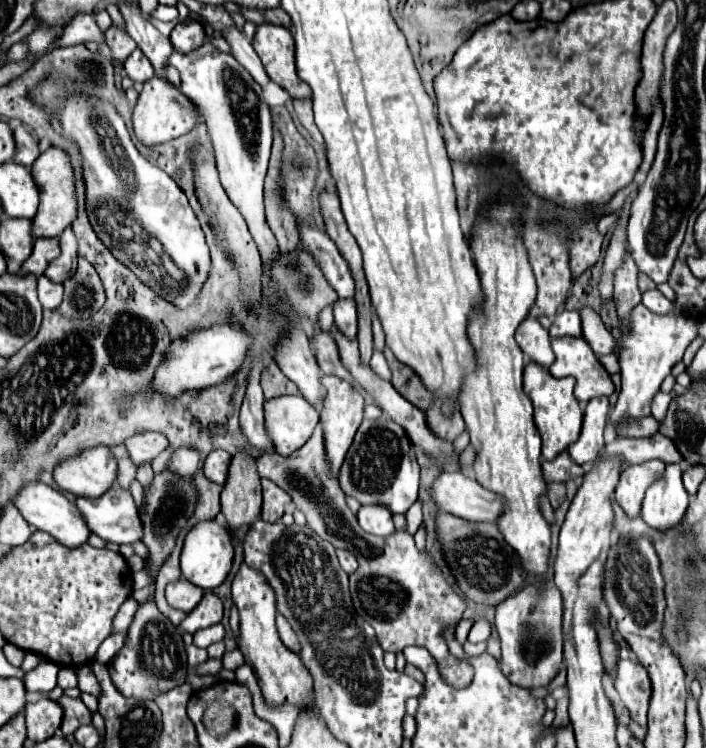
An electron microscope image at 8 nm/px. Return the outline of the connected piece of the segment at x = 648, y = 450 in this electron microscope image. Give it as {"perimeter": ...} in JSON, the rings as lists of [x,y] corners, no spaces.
{"perimeter":[[[660,433],[646,437],[646,439],[624,439],[624,437],[620,439],[618,437],[610,445],[606,445],[604,455],[610,455],[610,457],[622,455],[628,465],[644,463],[650,459],[660,459],[664,463],[682,461],[682,455],[680,455],[680,451],[676,451],[676,445]]]}

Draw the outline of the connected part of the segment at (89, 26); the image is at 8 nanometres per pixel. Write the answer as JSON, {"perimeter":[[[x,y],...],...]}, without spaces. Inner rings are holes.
{"perimeter":[[[80,13],[80,15],[74,15],[74,19],[70,19],[64,25],[64,29],[58,35],[56,43],[52,45],[52,49],[68,47],[68,45],[78,45],[78,43],[86,43],[86,41],[104,43],[104,33],[98,29],[98,25],[96,25],[92,15]]]}

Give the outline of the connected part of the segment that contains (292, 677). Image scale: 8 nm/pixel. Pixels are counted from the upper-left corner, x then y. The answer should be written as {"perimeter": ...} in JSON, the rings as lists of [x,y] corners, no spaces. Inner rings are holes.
{"perimeter":[[[242,563],[240,571],[232,581],[232,601],[240,611],[240,637],[238,649],[242,651],[246,663],[252,667],[262,695],[268,705],[292,703],[298,709],[306,709],[312,705],[312,677],[304,667],[302,659],[292,653],[278,637],[276,631],[276,597],[264,575],[246,563]]]}

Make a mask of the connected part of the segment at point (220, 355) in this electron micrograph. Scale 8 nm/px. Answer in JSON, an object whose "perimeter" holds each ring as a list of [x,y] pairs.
{"perimeter":[[[218,325],[212,329],[196,331],[186,341],[172,343],[164,363],[158,367],[154,377],[156,391],[164,393],[166,397],[176,397],[186,389],[204,389],[208,385],[222,383],[230,375],[236,373],[236,369],[242,365],[246,349],[250,347],[250,335],[244,333],[236,325]]]}

